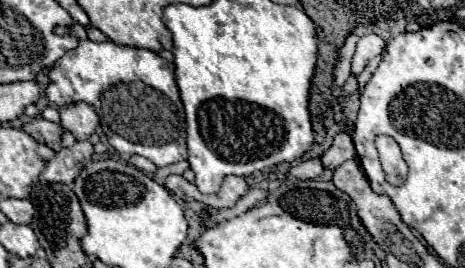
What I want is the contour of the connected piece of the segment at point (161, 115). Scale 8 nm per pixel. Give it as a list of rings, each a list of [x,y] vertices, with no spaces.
[[[90,39],[80,41],[80,45],[68,51],[56,65],[50,69],[50,85],[46,89],[46,97],[54,105],[70,105],[76,101],[90,103],[98,117],[104,133],[108,135],[108,143],[116,149],[122,159],[130,159],[132,155],[142,155],[150,159],[156,167],[166,167],[176,161],[184,161],[188,157],[186,149],[186,117],[184,105],[180,101],[176,77],[174,77],[174,63],[166,61],[154,51],[136,49],[116,45],[112,41],[92,43]]]

